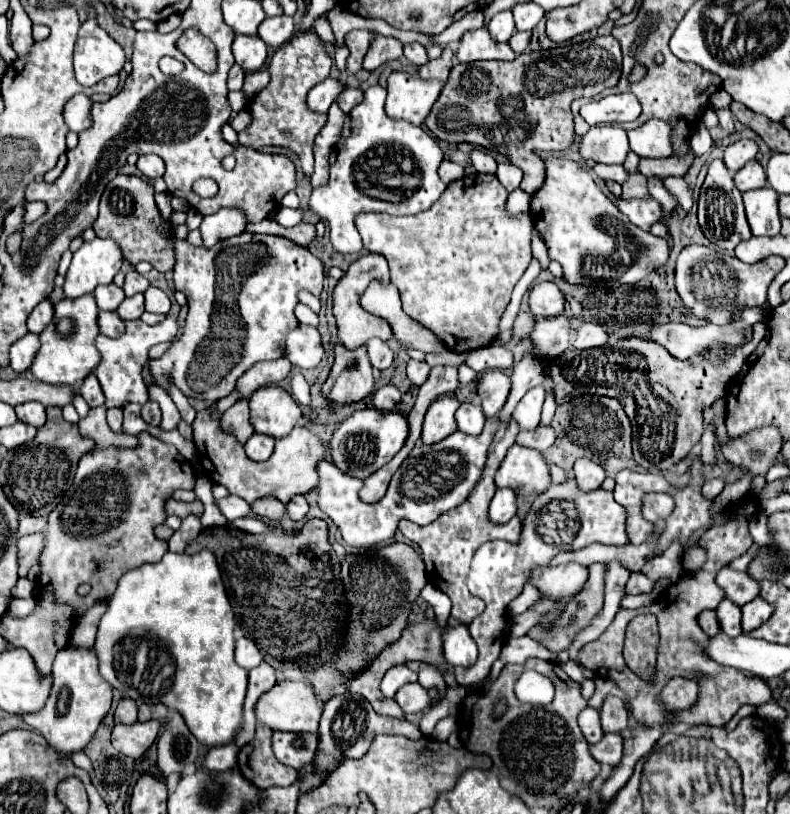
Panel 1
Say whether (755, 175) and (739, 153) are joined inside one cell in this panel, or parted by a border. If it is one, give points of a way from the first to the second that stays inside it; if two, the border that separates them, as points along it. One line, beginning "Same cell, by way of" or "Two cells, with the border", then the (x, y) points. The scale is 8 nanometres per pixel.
Two cells, with the border (734, 174), (737, 173), (739, 169), (742, 169), (749, 161), (756, 160)

